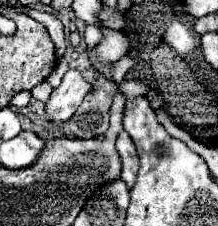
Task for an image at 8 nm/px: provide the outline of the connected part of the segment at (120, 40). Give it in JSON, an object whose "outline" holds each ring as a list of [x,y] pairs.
{"outline":[[[103,27],[101,33],[103,33],[103,39],[97,45],[97,49],[95,49],[97,61],[93,61],[93,67],[99,73],[107,75],[107,79],[111,79],[111,73],[109,73],[107,65],[113,63],[113,61],[117,61],[117,59],[121,59],[127,53],[129,43],[127,43],[127,37],[121,31],[113,31],[109,27]]]}

